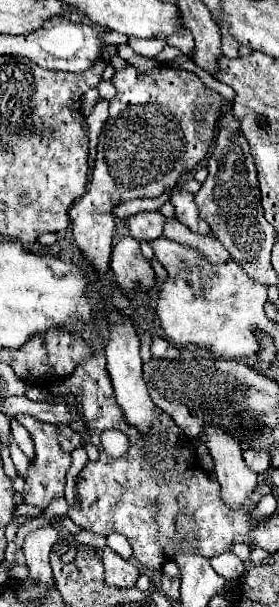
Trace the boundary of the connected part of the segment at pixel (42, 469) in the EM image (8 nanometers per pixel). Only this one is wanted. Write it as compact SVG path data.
M16 416L16 420L30 432L36 448L36 458L30 462L28 474L26 474L26 488L24 488L24 502L30 506L36 506L40 510L46 510L46 506L52 502L54 496L64 494L64 482L66 482L66 472L70 468L70 454L64 452L58 444L58 430L52 424L44 424L32 416Z

